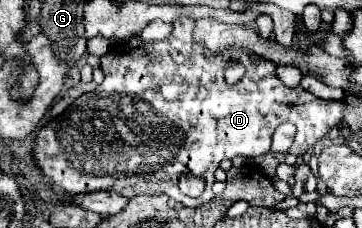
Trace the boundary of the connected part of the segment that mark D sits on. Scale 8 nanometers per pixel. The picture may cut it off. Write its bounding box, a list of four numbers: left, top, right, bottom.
[33,17,345,207]

